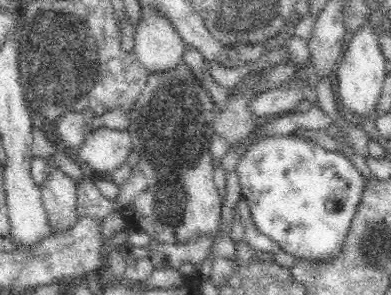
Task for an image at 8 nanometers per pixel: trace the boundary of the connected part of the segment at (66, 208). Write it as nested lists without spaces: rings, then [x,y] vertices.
[[[49,156],[44,160],[48,165],[48,174],[40,185],[40,192],[49,226],[60,229],[60,231],[53,231],[54,236],[67,233],[67,230],[77,221],[77,184]]]

